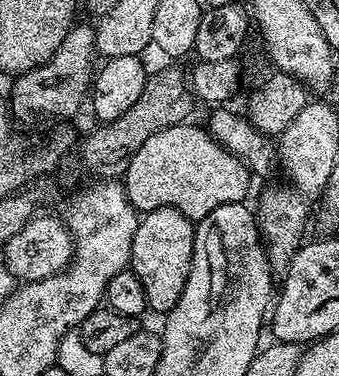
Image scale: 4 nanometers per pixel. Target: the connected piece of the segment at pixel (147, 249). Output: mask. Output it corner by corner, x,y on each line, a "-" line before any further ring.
157,208
139,219
136,238
132,238
128,268
136,274
136,278
140,278
140,286
144,286
146,295
146,307
151,313
171,312
176,302
180,302
180,294
184,294
188,274
192,270
195,227
195,221
189,220
175,208

